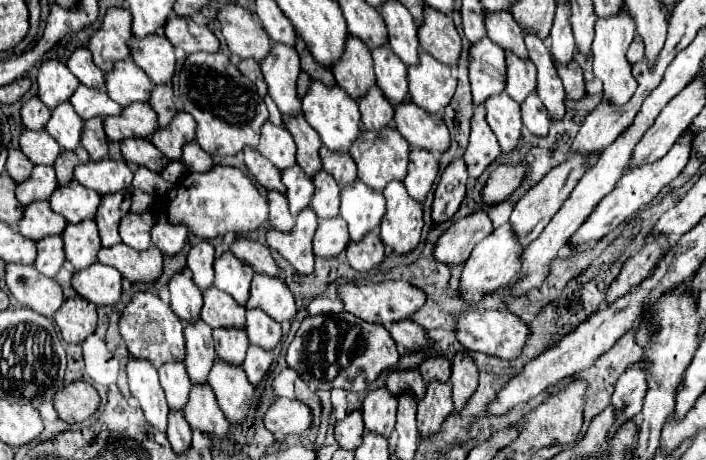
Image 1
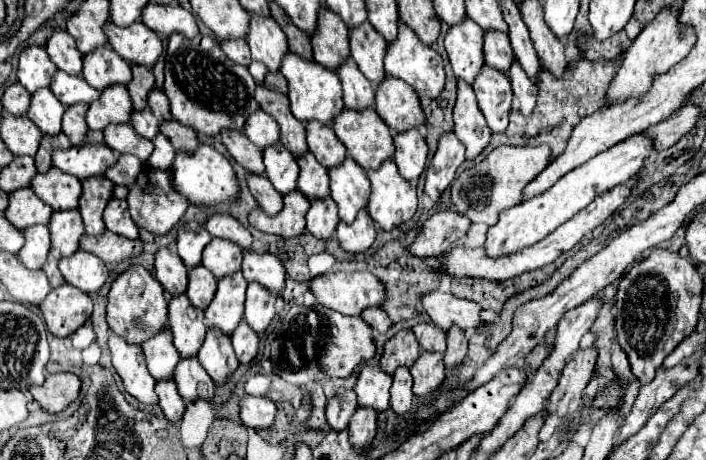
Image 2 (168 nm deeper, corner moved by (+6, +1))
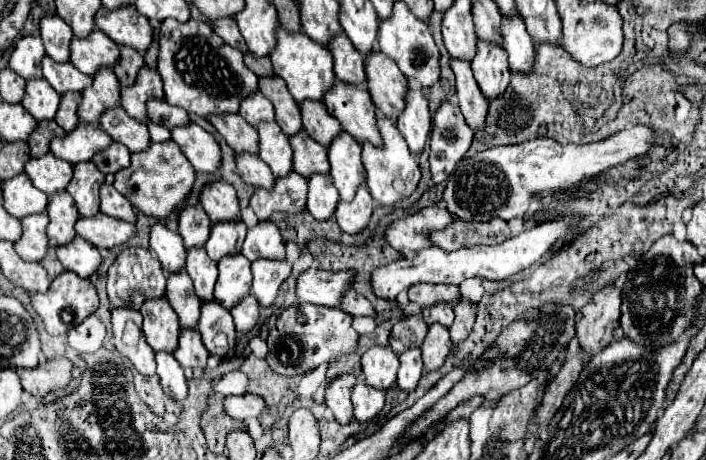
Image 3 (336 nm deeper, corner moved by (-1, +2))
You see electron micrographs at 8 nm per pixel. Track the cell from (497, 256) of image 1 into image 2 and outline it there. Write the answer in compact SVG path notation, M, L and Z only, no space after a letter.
M639 133L639 135L631 135L631 139L623 139L609 151L603 151L597 157L583 163L581 167L577 167L575 171L569 171L547 193L533 197L525 203L519 203L507 211L501 211L499 221L495 225L491 225L487 231L483 249L491 257L507 257L507 255L519 253L523 247L535 245L535 241L547 237L547 233L555 231L563 221L571 219L577 211L581 211L585 205L589 205L595 199L595 195L611 189L619 183L625 183L627 179L637 175L653 151L655 151L653 139L649 135Z

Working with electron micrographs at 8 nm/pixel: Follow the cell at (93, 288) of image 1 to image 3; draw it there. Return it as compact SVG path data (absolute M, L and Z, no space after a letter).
M74 236L68 244L58 246L56 254L66 270L74 270L82 278L90 278L102 260L98 248L78 236Z

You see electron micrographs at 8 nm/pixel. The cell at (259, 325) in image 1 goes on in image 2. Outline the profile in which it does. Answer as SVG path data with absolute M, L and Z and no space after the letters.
M251 283L247 287L243 319L251 325L251 329L263 333L271 325L273 317L275 317L275 297L259 283Z

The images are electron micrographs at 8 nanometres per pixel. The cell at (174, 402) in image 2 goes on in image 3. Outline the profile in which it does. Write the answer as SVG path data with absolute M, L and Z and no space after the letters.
M158 352L156 364L158 364L156 374L160 376L160 384L162 384L164 392L174 400L184 400L188 394L188 386L186 386L184 370L182 370L182 366L178 366L176 358L172 354Z

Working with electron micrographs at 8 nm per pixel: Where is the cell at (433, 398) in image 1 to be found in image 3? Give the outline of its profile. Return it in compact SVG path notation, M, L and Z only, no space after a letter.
M428 326L428 334L424 338L422 344L422 360L424 360L424 368L426 370L438 370L446 356L450 354L452 342L450 342L450 334L446 326Z

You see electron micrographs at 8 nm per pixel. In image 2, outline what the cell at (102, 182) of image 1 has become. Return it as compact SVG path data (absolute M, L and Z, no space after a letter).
M91 143L53 153L53 165L65 173L71 173L79 181L95 175L105 175L107 167L115 165L115 159L115 153L107 145Z

